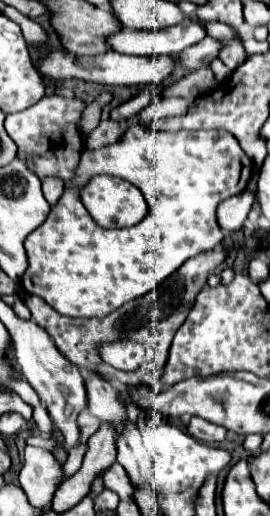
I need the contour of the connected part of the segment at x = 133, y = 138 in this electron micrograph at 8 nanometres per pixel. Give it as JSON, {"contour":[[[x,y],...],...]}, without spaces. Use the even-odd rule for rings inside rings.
{"contour":[[[141,123],[131,125],[123,139],[115,145],[83,151],[79,167],[75,169],[75,181],[71,189],[65,189],[59,201],[51,207],[47,221],[35,229],[27,241],[29,269],[21,279],[25,293],[45,299],[53,309],[67,317],[101,317],[119,309],[129,299],[149,293],[157,283],[169,277],[183,261],[195,257],[195,253],[213,249],[223,241],[221,227],[217,223],[217,205],[233,195],[245,191],[251,177],[253,161],[245,157],[239,141],[223,129],[211,133],[203,130],[191,131],[155,131],[143,129]],[[93,175],[113,175],[133,183],[145,197],[149,205],[147,217],[125,229],[103,229],[97,223],[91,223],[91,215],[81,203],[81,189]]]}

